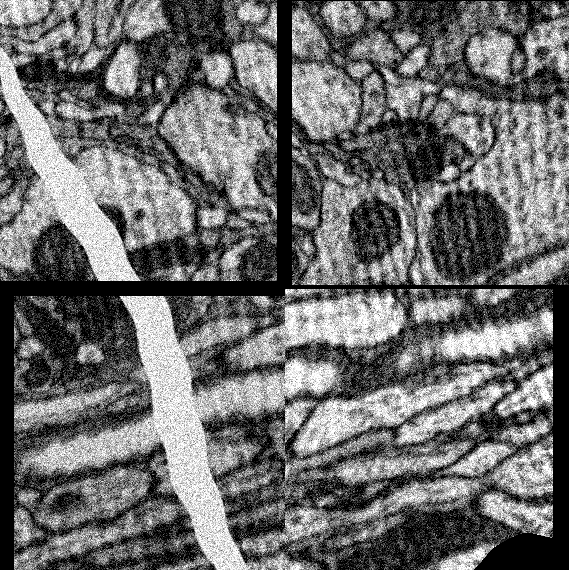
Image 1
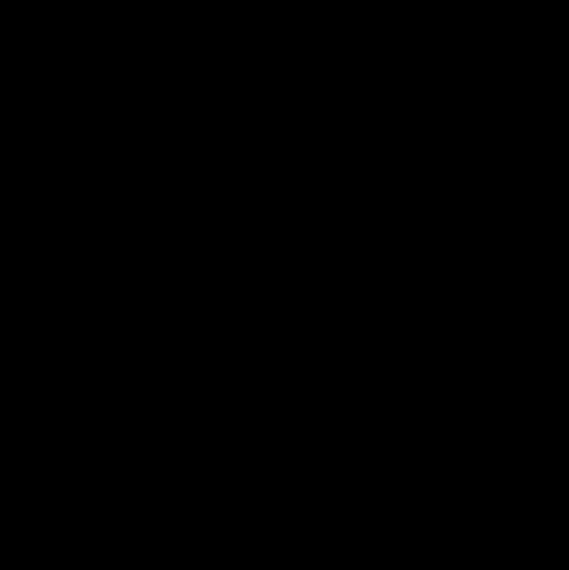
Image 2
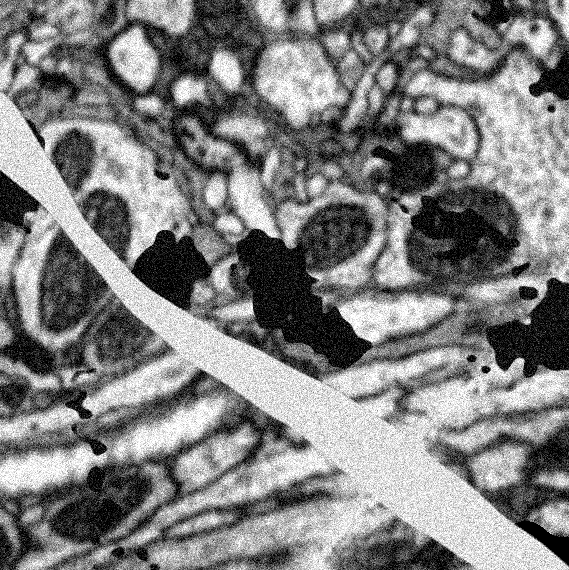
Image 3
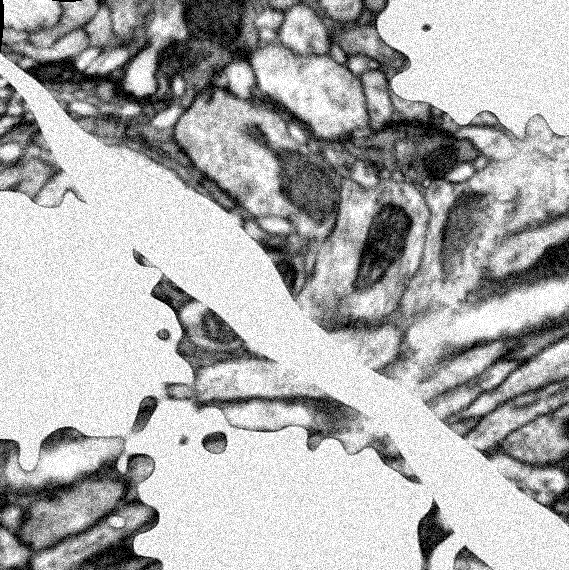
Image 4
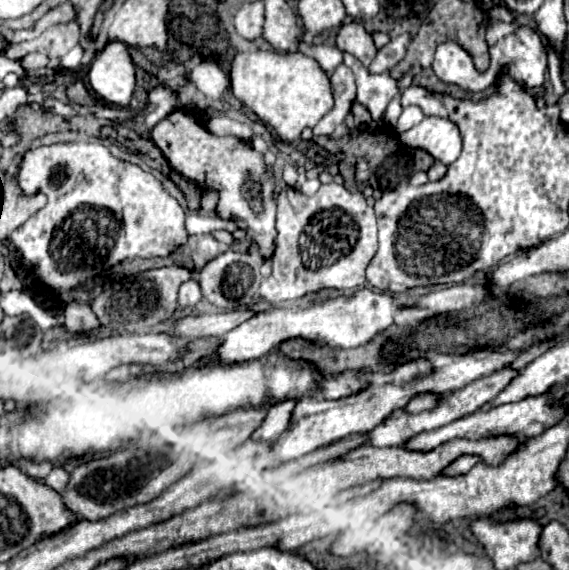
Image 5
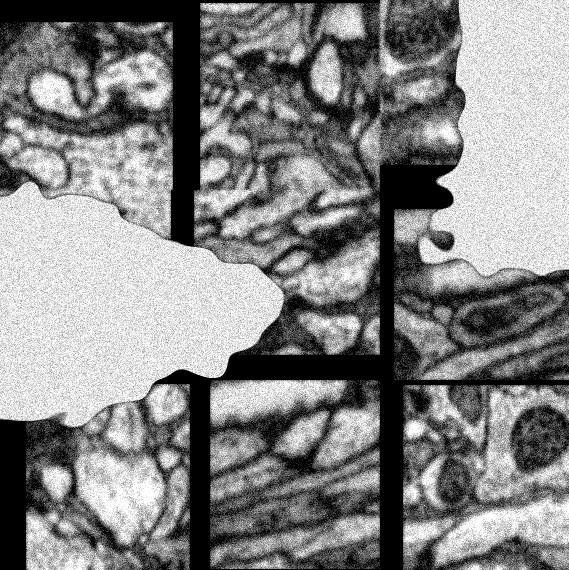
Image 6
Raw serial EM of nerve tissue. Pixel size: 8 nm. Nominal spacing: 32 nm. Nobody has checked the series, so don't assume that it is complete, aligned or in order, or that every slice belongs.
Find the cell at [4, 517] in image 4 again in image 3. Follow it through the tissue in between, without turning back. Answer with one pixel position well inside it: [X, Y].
[32, 517]

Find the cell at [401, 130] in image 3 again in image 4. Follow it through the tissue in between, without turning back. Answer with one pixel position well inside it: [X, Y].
[491, 142]

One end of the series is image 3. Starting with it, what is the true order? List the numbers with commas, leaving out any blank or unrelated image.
3, 5, 6, 1, 4

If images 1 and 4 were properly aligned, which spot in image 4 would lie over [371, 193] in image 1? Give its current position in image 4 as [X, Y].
[390, 194]

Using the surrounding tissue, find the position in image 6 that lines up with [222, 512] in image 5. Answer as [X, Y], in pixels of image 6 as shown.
[218, 523]

